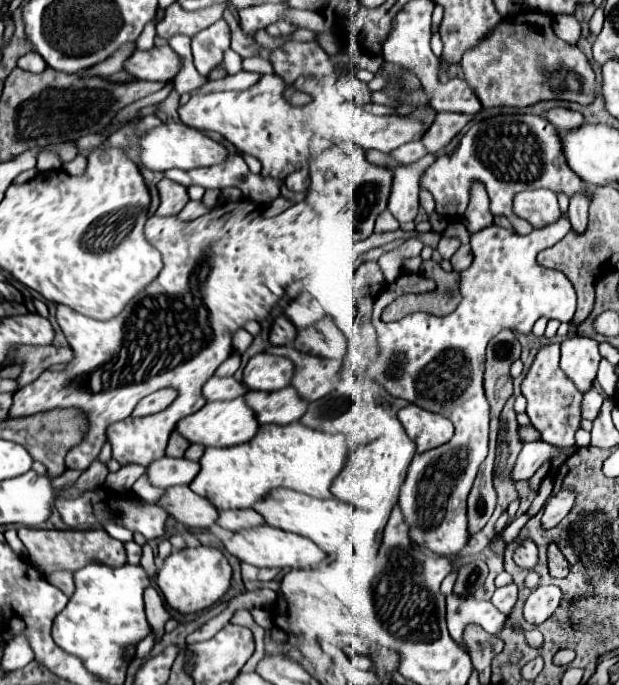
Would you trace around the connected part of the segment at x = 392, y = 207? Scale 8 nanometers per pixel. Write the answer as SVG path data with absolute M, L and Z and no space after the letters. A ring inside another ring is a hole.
M428 153L420 161L412 165L404 165L394 169L394 183L388 201L388 211L400 221L414 221L418 215L418 181L428 165L436 161L438 155Z

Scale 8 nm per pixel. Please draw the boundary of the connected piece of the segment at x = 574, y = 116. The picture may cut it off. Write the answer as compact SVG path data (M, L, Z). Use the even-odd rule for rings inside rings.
M556 107L556 109L548 111L544 117L546 117L556 129L560 129L560 131L572 131L574 127L584 125L584 117L582 117L578 111L572 111L572 109Z

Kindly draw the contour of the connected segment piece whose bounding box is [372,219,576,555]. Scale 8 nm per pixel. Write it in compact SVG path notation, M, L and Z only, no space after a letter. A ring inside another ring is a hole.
M558 219L558 223L540 231L534 229L530 235L518 235L498 225L488 225L474 233L474 261L470 269L462 273L460 281L462 305L446 317L412 313L396 323L384 323L380 319L380 313L396 297L404 293L430 293L436 289L434 279L420 273L400 275L380 291L374 303L372 323L378 331L380 345L380 355L374 361L376 381L384 385L392 397L406 399L448 417L456 429L448 445L420 453L412 459L400 489L400 507L410 525L410 539L420 547L440 555L454 555L470 539L466 527L466 497L480 461L488 455L490 407L482 387L484 349L502 329L520 329L520 333L528 335L542 315L558 319L560 323L572 321L576 311L572 283L560 271L544 269L536 263L538 251L552 247L568 231L570 221ZM490 283L494 283L494 291L490 291Z

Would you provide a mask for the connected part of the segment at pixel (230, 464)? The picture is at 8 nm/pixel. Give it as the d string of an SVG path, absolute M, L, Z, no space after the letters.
M298 421L288 425L260 425L258 433L248 443L222 449L208 447L190 489L208 499L216 509L252 507L276 487L288 487L318 499L328 499L332 497L330 485L344 467L344 445L346 439L342 433L320 433Z

